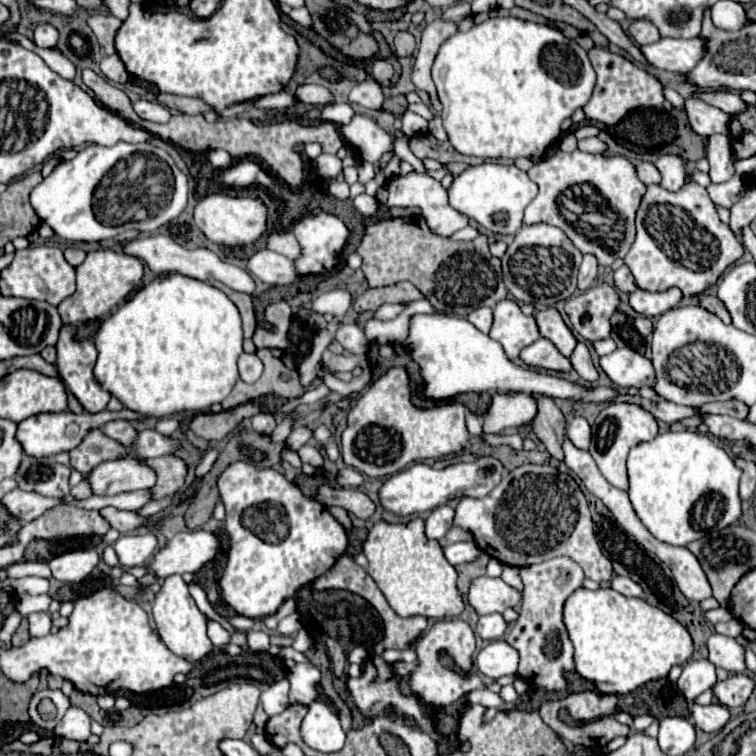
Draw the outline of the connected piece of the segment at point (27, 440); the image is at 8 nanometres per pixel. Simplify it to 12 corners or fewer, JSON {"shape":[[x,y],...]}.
{"shape":[[131,410],[37,414],[17,440],[33,458],[77,448],[111,420],[145,420]]}

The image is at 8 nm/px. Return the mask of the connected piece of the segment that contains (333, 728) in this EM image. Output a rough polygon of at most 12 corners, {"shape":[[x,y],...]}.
{"shape":[[313,702],[301,724],[303,742],[339,752],[345,730],[337,714]]}

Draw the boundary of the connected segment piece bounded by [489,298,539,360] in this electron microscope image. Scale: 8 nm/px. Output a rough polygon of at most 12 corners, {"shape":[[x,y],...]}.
{"shape":[[515,300],[493,310],[489,336],[515,360],[539,338],[533,316]]}

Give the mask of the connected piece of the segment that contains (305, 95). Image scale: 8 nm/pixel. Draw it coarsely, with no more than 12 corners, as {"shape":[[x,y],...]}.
{"shape":[[303,84],[295,92],[307,104],[331,106],[333,94],[325,86]]}

